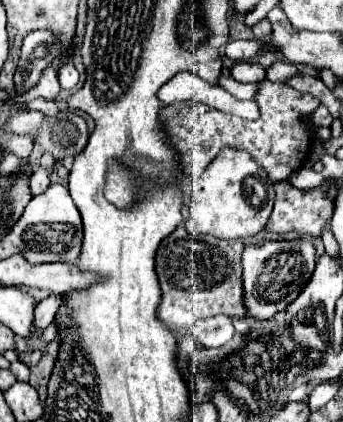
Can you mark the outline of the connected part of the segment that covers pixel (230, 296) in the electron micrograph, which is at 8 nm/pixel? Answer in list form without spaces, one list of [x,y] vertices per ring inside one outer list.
[[[178,225],[174,233],[170,233],[156,253],[156,273],[162,289],[162,305],[158,305],[158,319],[166,323],[176,333],[184,333],[190,323],[196,319],[206,319],[212,315],[228,315],[228,317],[246,317],[246,309],[242,303],[242,257],[244,243],[240,239],[196,239],[188,233],[186,225]]]

